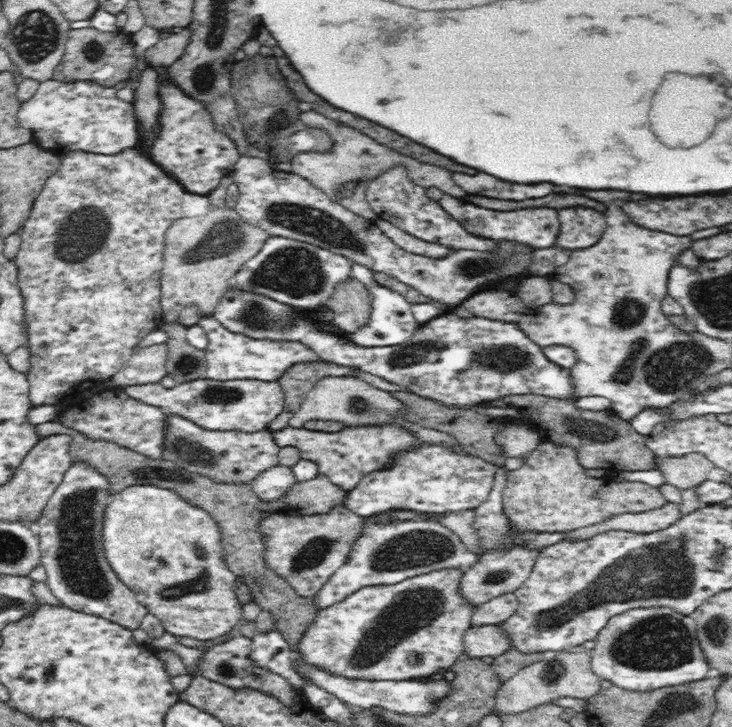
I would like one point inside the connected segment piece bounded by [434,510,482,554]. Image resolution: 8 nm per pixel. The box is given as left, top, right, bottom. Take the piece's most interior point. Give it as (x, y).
(461, 523)

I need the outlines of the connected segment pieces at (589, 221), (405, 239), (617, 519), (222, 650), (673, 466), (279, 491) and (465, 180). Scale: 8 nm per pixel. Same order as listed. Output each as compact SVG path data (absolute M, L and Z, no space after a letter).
M566 208L558 212L560 228L554 248L560 250L582 250L590 248L600 242L604 228L606 228L606 218L604 214L592 210L592 208Z
M376 218L374 224L396 244L400 246L404 252L412 252L412 254L418 254L418 256L428 256L428 258L446 258L454 252L454 248L448 248L444 244L432 244L432 242L426 242L426 240L420 240L416 236L408 236L404 230L400 230L398 226L394 226L392 222L386 222L386 220L380 220Z
M666 504L658 510L652 512L642 512L642 514L618 514L606 522L586 526L574 532L564 534L562 542L576 542L576 540L590 540L602 532L636 532L636 534L652 534L670 528L674 522L682 518L678 504Z
M236 634L236 638L230 638L228 642L218 644L214 648L210 648L208 652L204 652L202 664L200 664L202 676L208 680L214 680L218 684L226 684L230 688L254 688L254 690L266 692L270 696L276 696L286 706L292 706L292 702L298 698L296 688L292 688L292 684L284 676L254 666L250 660L250 652L252 652L252 638Z
M688 454L680 458L660 458L654 456L656 470L662 472L664 484L672 484L682 492L688 488L698 488L698 484L706 482L708 472L716 468L704 454Z
M274 466L266 472L262 472L254 482L252 482L252 488L254 492L258 494L258 498L266 504L270 504L272 500L278 500L278 498L284 498L290 488L294 488L298 480L294 478L294 472L292 468L286 468L286 466Z
M452 172L452 180L468 194L478 194L496 200L526 200L554 192L554 184L508 184L482 172L476 176Z

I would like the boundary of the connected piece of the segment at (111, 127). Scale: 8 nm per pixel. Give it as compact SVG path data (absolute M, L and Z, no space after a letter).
M48 80L42 82L38 92L32 96L32 100L28 100L26 104L20 106L18 112L18 122L28 128L34 136L34 144L44 150L50 152L52 156L66 156L68 152L88 152L88 154L96 154L96 156L116 156L118 152L124 152L126 148L136 148L140 144L138 138L138 118L136 118L136 110L134 110L134 102L126 102L120 100L116 88L104 88L100 84L94 82L86 82L86 80L78 80L78 82L56 82L56 80Z

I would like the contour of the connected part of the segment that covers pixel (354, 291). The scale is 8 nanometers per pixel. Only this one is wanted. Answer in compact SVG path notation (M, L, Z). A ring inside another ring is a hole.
M348 280L344 284L338 284L336 292L332 294L328 308L332 312L344 314L350 312L356 318L358 326L366 326L370 322L370 294L368 288L358 280Z

